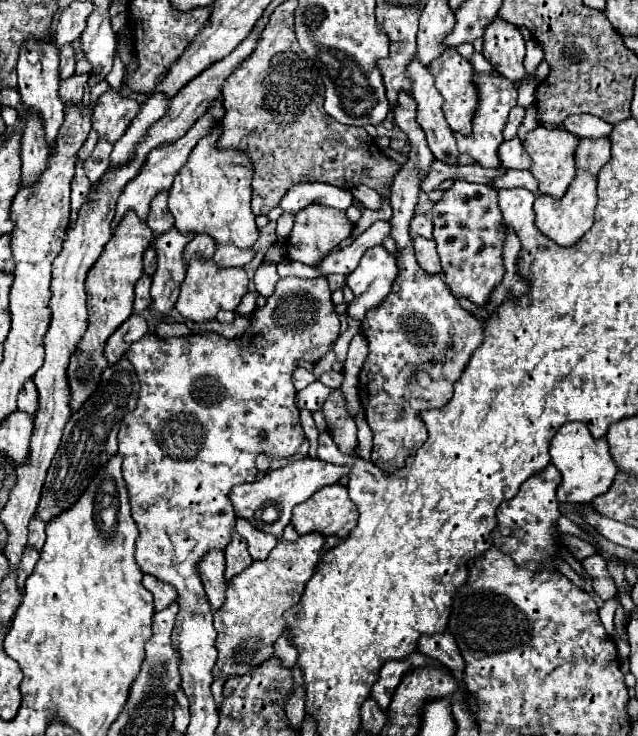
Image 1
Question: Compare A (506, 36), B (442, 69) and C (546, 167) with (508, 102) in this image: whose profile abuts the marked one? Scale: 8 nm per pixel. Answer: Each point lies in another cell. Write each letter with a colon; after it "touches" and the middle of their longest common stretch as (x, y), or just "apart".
A: touches (506, 78)
B: touches (474, 109)
C: apart

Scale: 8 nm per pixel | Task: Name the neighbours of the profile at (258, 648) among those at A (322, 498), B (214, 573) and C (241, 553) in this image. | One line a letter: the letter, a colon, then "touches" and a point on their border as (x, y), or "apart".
A: touches (314, 532)
B: touches (224, 599)
C: touches (241, 572)

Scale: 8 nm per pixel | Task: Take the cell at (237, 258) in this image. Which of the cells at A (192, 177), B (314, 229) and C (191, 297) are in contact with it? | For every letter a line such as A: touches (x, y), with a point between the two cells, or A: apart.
A: touches (235, 244)
B: apart
C: touches (225, 266)

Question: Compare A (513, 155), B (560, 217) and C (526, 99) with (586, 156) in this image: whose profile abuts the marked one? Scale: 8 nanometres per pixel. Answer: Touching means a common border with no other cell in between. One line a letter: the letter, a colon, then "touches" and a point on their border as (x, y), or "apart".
A: apart
B: touches (586, 170)
C: apart

